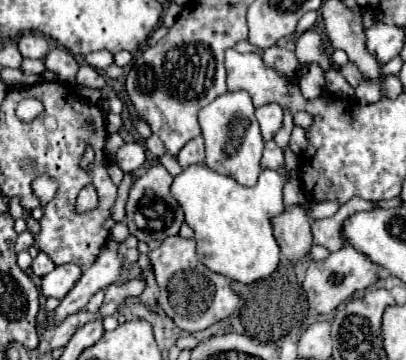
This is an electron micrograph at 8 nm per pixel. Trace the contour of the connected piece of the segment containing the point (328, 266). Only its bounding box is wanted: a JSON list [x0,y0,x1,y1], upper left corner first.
[302,245,380,313]

